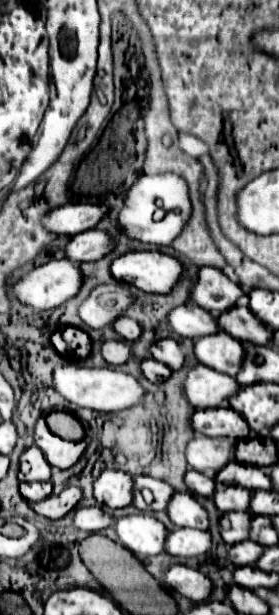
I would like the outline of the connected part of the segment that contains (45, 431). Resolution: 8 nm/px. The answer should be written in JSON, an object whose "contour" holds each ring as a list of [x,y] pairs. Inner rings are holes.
{"contour":[[[45,416],[39,418],[37,428],[35,428],[35,444],[43,450],[47,462],[55,468],[67,470],[73,464],[77,464],[77,460],[83,456],[87,442],[67,442],[59,436],[55,436],[45,422]]]}

